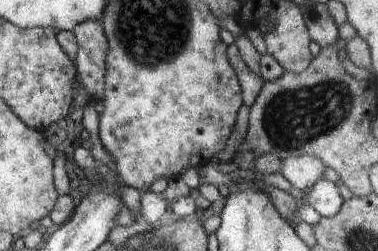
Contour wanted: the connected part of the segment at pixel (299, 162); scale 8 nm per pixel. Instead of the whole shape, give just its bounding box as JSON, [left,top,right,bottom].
[279,156,325,191]

